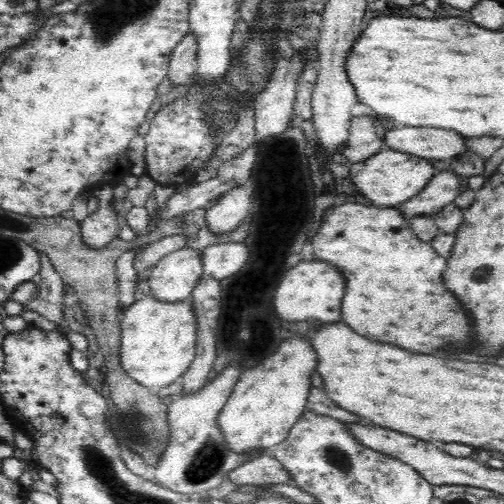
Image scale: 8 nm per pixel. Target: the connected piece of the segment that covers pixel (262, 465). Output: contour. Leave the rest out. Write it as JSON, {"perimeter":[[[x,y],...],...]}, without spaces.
{"perimeter":[[[265,452],[238,466],[228,474],[228,479],[239,487],[243,485],[292,485],[290,473],[282,463],[268,456]]]}

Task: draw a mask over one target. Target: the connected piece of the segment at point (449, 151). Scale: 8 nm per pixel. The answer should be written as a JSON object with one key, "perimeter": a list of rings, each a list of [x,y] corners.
{"perimeter":[[[402,126],[398,130],[386,132],[382,148],[422,156],[428,160],[445,160],[455,157],[462,148],[466,150],[460,138],[462,136],[454,130]]]}

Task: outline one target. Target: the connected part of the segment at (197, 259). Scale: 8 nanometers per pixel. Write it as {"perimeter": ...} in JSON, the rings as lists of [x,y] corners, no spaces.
{"perimeter":[[[183,247],[153,266],[147,279],[149,295],[162,302],[182,302],[191,296],[196,283],[204,276],[201,250]]]}

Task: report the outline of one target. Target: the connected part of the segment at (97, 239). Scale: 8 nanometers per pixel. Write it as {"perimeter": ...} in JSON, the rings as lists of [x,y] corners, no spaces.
{"perimeter":[[[106,185],[104,188],[92,189],[91,194],[98,199],[98,208],[81,222],[81,237],[83,243],[90,250],[100,250],[100,248],[104,248],[119,236],[121,228],[118,227],[118,221],[116,221],[117,212],[113,210],[111,205],[113,188],[110,185]]]}

